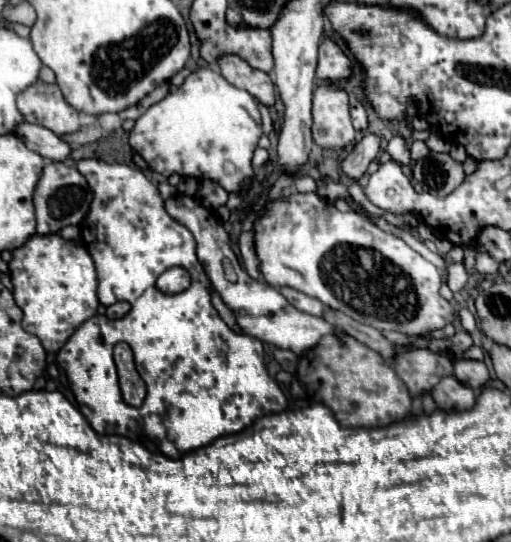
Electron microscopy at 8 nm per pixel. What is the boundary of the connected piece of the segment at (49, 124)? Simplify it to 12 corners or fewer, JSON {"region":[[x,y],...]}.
{"region":[[36,80],[18,94],[30,124],[58,136],[76,132],[78,112],[56,84]]}

